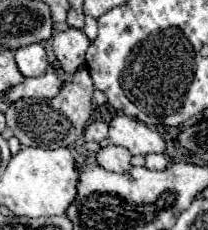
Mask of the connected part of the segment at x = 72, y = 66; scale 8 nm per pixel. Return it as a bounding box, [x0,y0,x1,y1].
[53,28,89,72]

